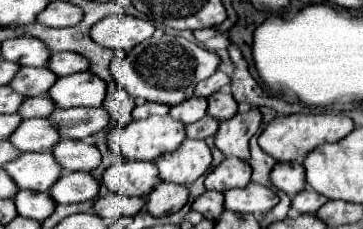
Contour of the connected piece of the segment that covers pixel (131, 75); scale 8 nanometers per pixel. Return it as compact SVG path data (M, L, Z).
M157 31L151 39L133 47L129 53L121 57L117 55L111 63L111 73L117 79L117 83L135 99L143 97L145 101L177 105L193 97L195 85L211 77L217 71L219 63L219 55L209 53L207 49L187 41L185 37L175 37Z

